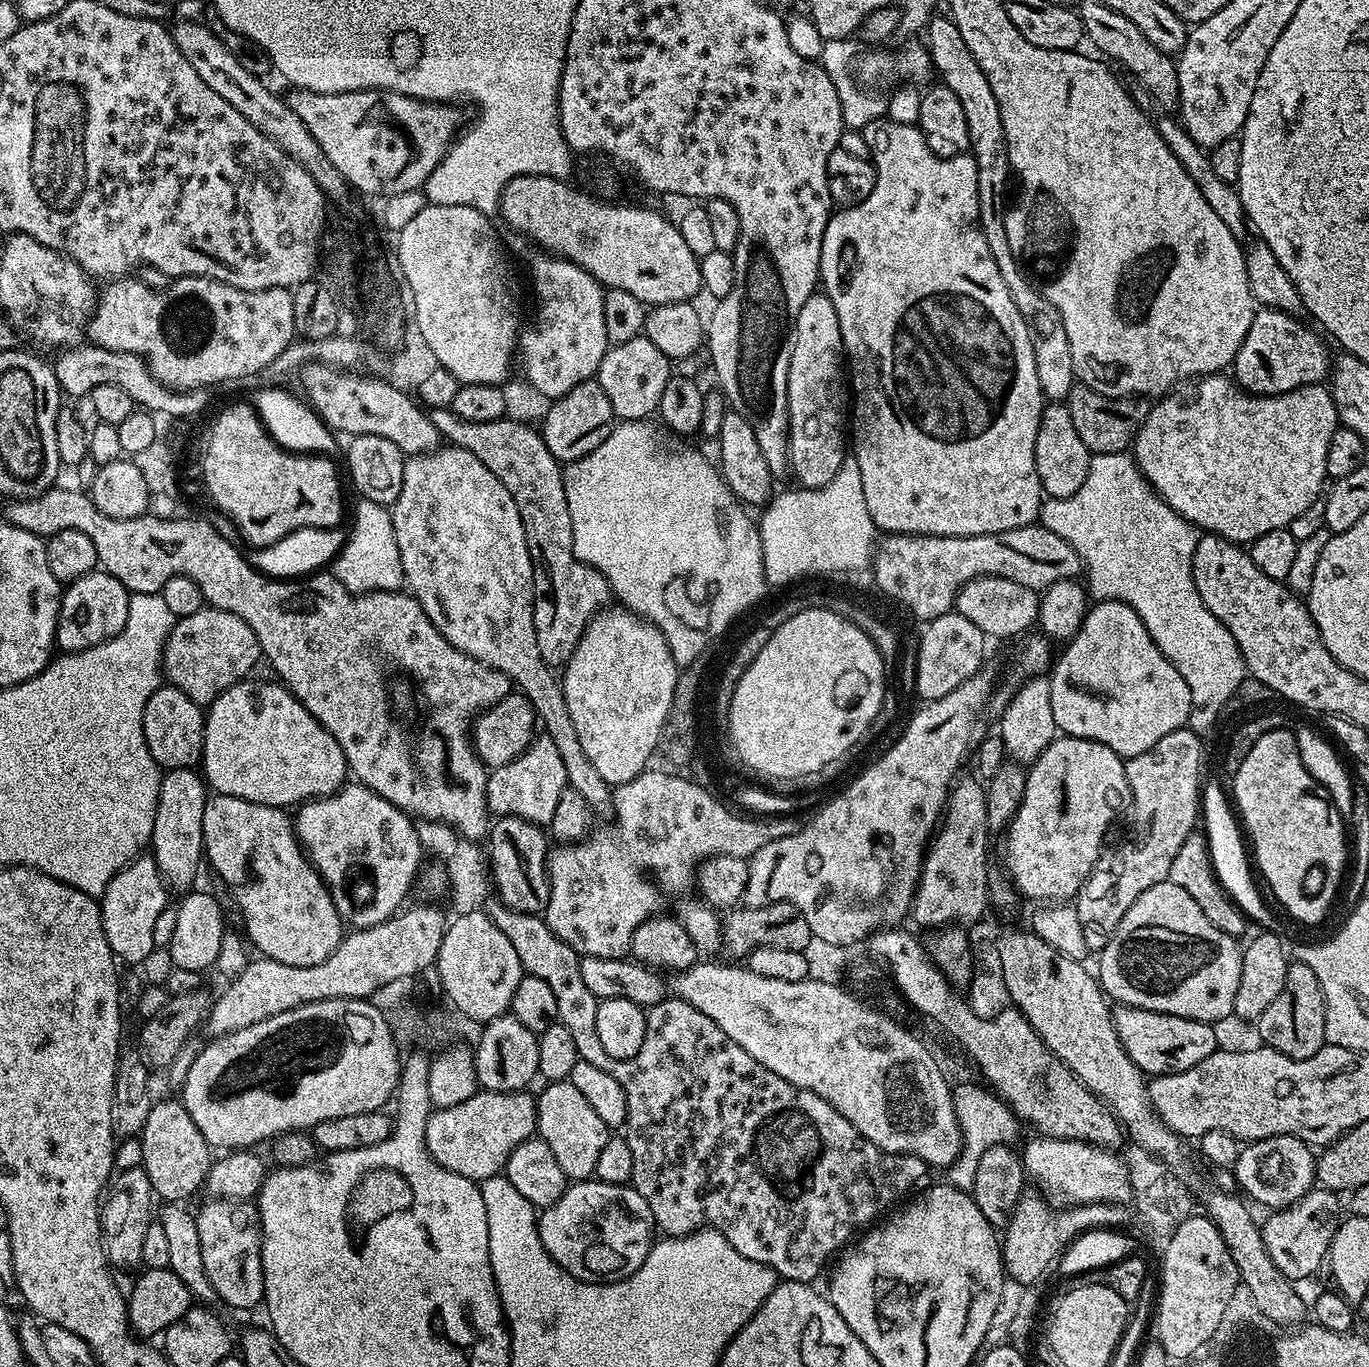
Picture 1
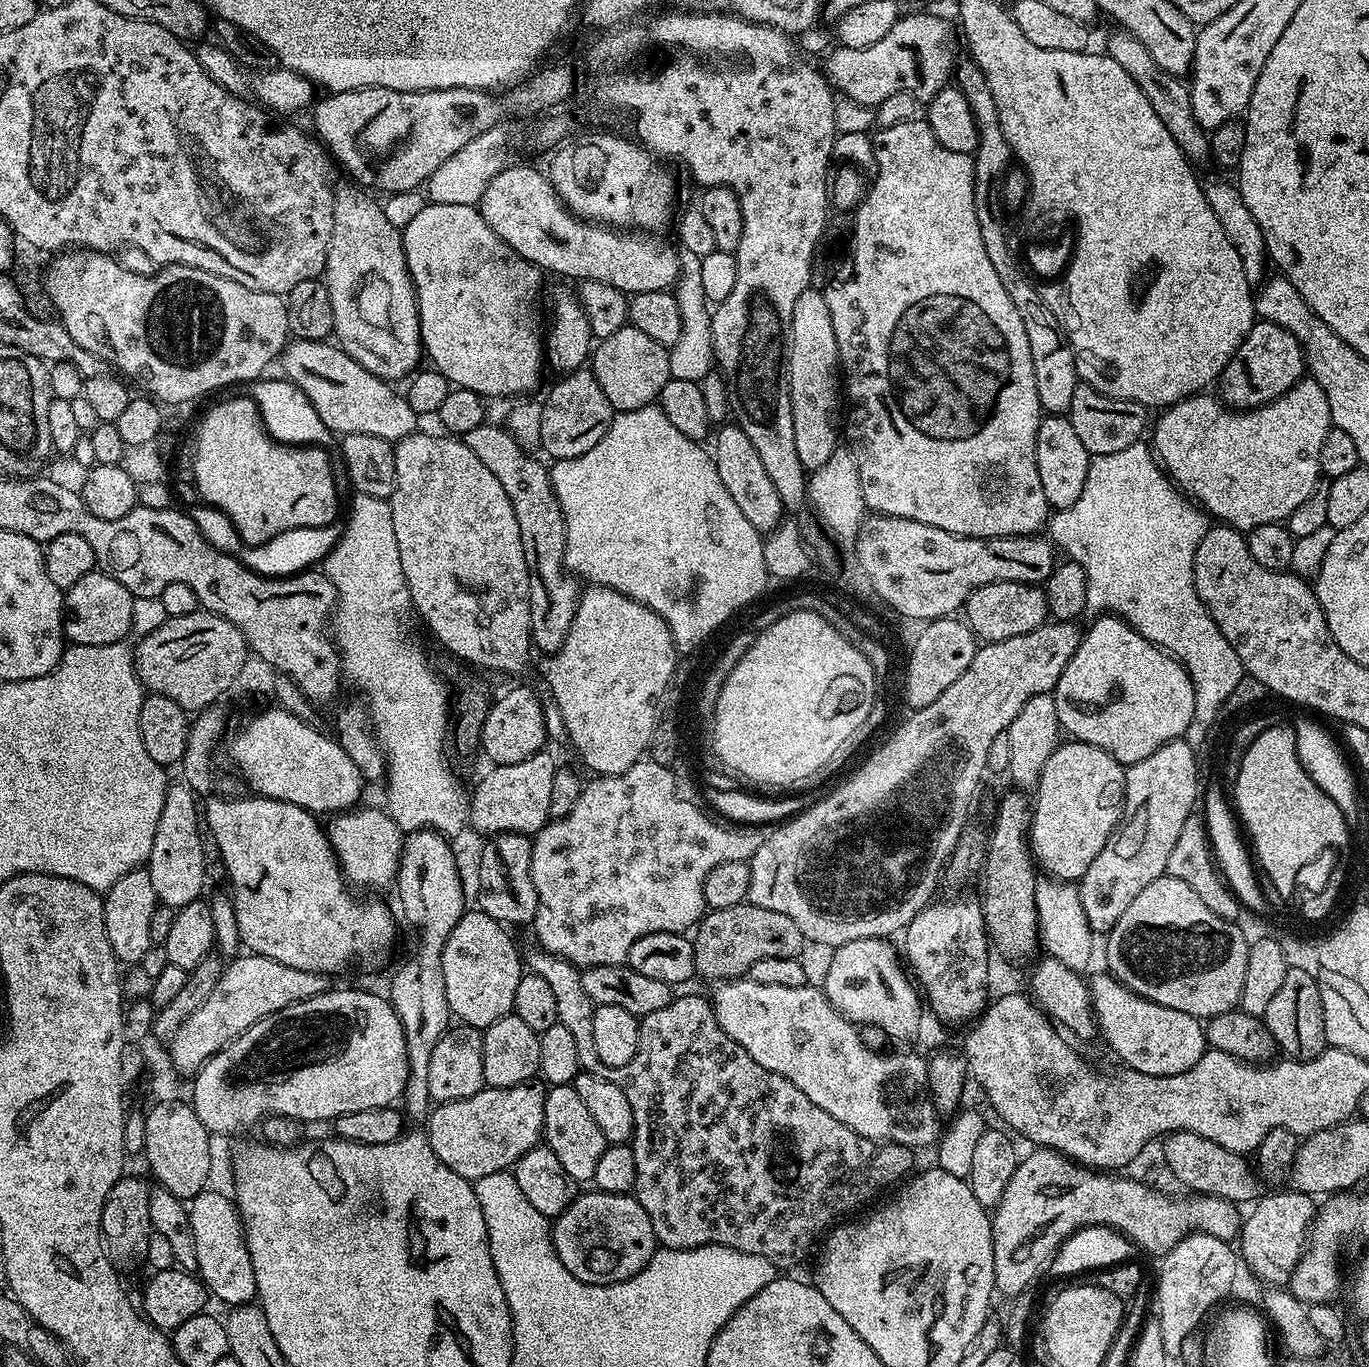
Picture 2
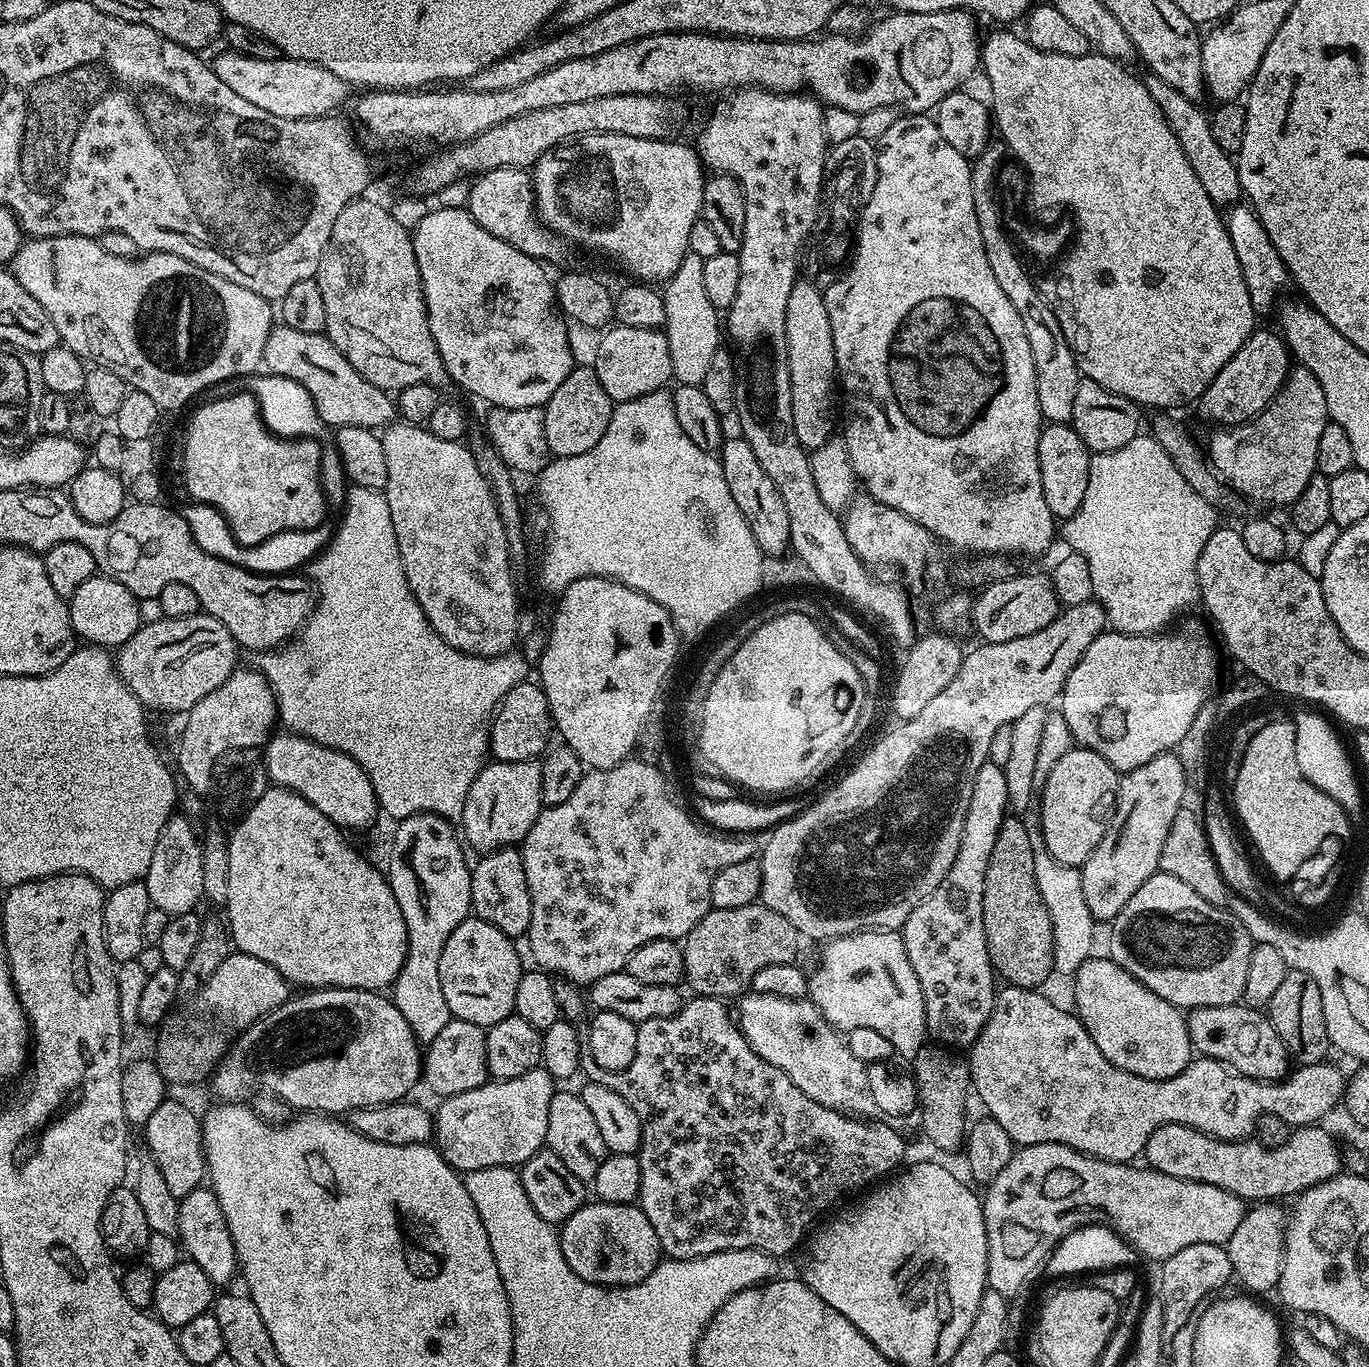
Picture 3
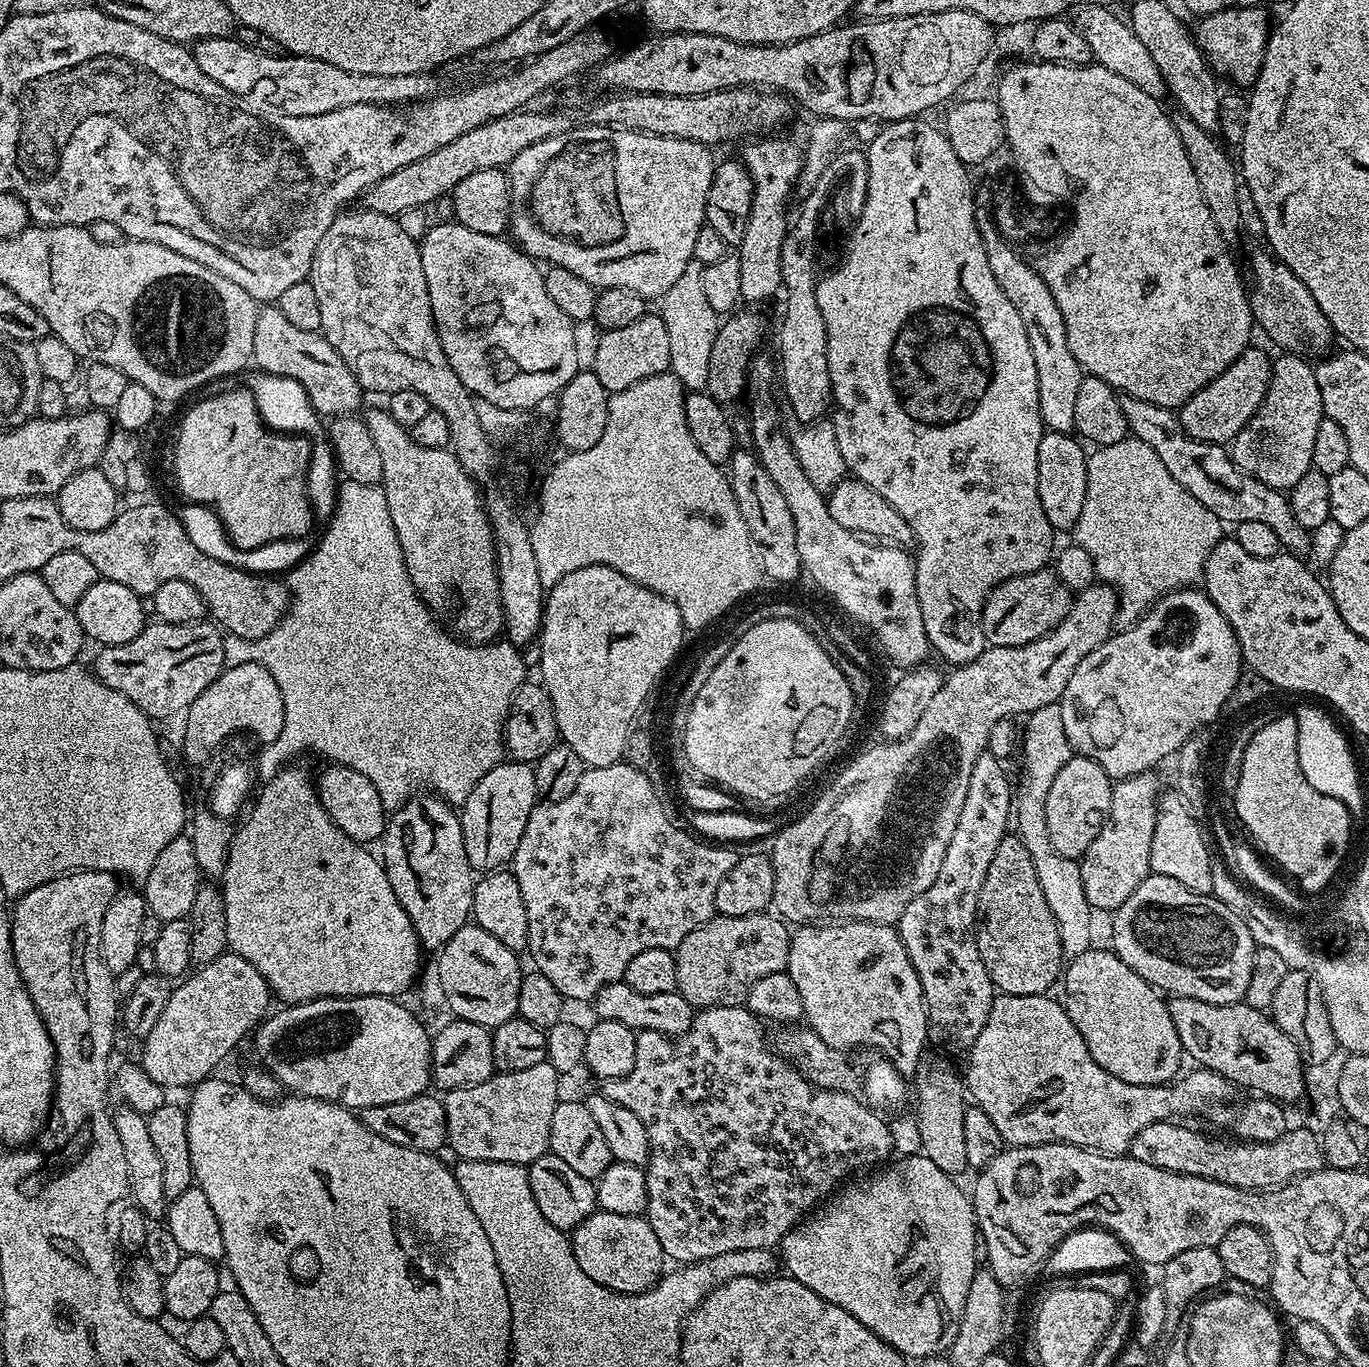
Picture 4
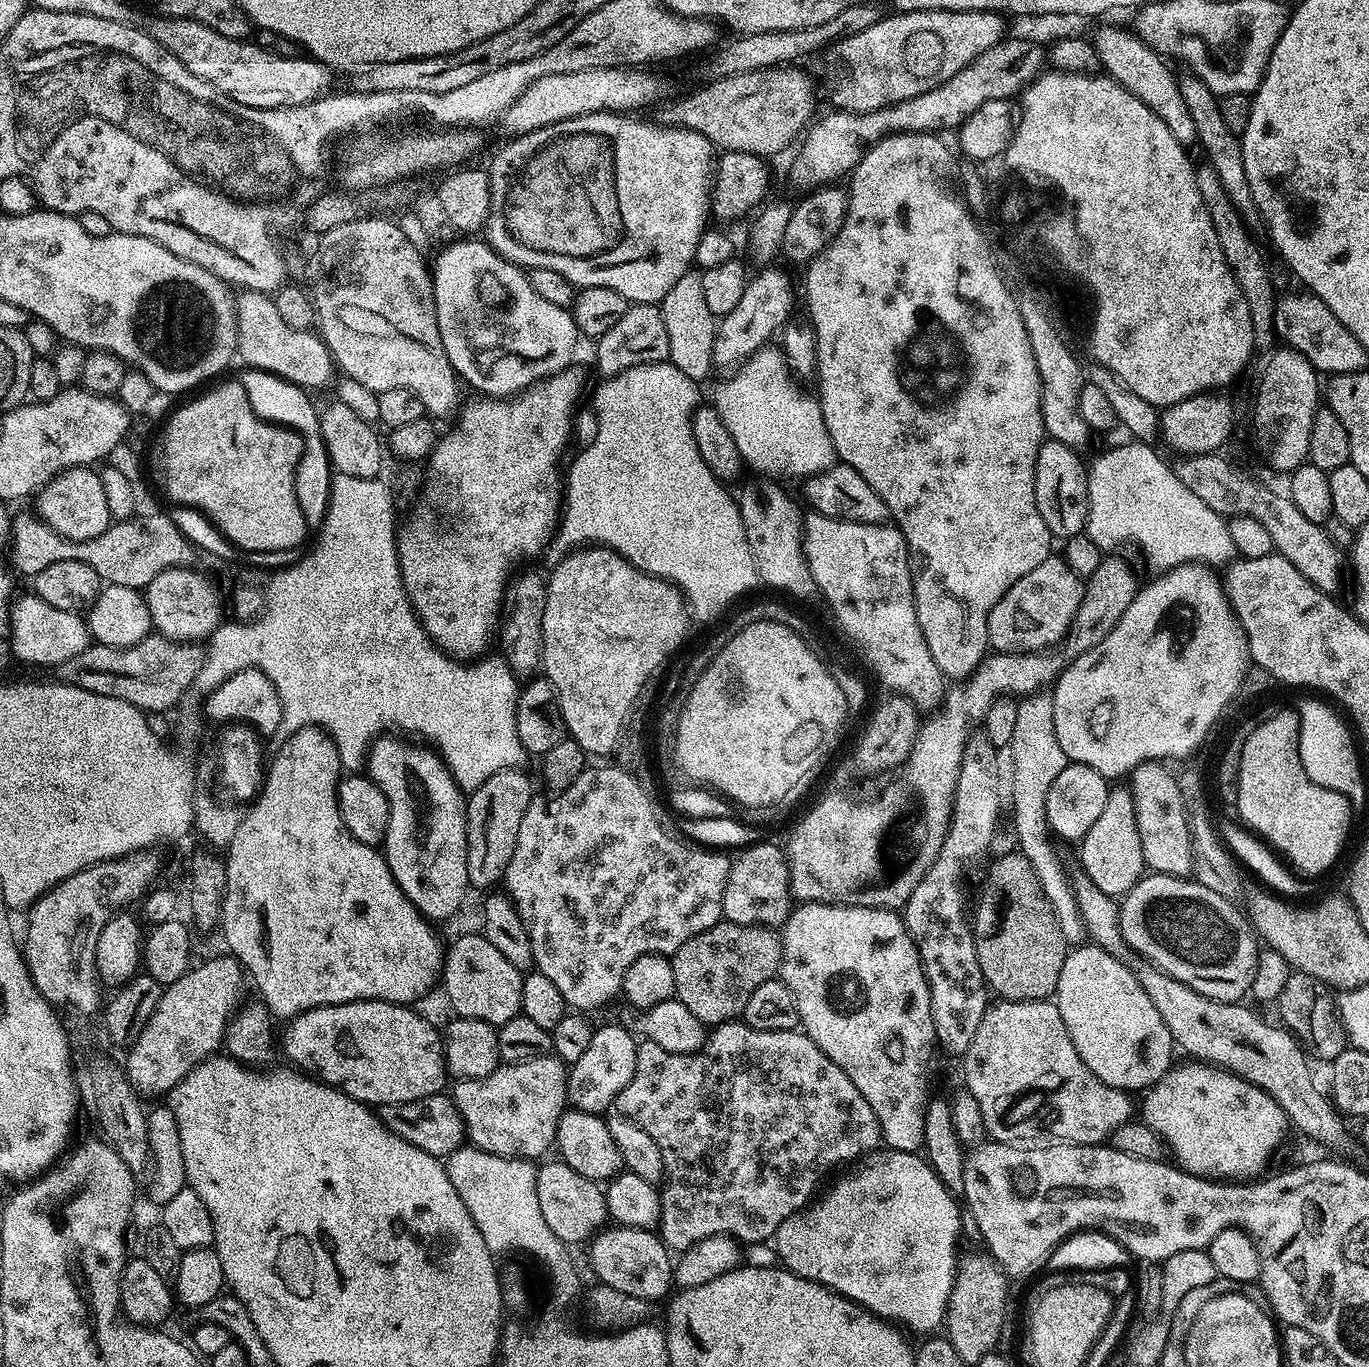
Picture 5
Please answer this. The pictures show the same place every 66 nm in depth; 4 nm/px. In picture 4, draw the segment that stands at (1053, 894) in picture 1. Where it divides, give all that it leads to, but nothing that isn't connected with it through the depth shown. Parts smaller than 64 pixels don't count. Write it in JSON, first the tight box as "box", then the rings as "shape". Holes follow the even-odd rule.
{"box":[1046,755,1113,860],"shape":[[[1073,755],[1066,766],[1058,770],[1046,798],[1046,830],[1050,830],[1050,842],[1054,842],[1058,854],[1071,860],[1079,860],[1084,855],[1108,819],[1113,783],[1112,777],[1098,766],[1098,762],[1085,756]]]}

